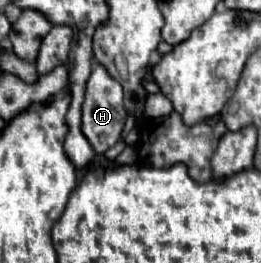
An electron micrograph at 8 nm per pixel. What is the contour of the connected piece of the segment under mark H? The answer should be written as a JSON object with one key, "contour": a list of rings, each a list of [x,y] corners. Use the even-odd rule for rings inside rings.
{"contour":[[[98,64],[92,70],[90,78],[88,78],[86,100],[82,104],[82,132],[88,138],[88,142],[92,144],[96,154],[104,154],[120,138],[120,132],[124,128],[124,122],[126,122],[126,112],[124,112],[124,106],[122,106],[122,98],[124,98],[122,86],[114,78],[108,76],[104,66]]]}

